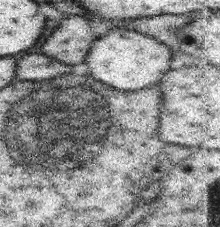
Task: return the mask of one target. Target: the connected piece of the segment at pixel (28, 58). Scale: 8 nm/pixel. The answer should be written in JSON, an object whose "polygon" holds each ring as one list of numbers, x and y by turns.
{"polygon":[[42,53,21,54,17,56,16,81,38,81,60,77,72,73,73,67]]}

